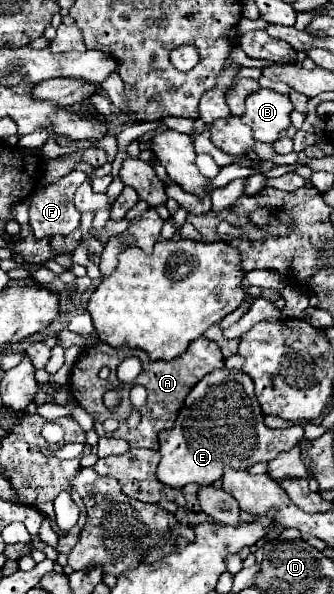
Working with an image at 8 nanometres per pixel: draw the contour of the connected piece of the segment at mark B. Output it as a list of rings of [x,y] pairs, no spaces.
[[[259,90],[253,92],[253,96],[249,96],[245,106],[247,110],[241,120],[253,130],[253,138],[257,142],[273,144],[275,140],[279,140],[281,132],[289,130],[291,126],[293,106],[287,94]]]

